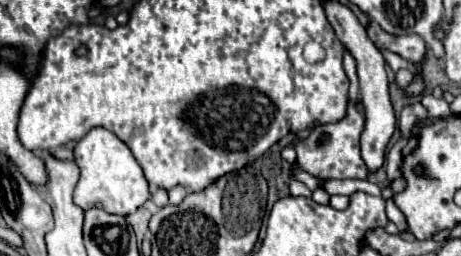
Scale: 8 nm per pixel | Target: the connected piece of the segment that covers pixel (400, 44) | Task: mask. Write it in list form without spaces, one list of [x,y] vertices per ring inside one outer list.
[[[374,21],[366,27],[366,31],[370,31],[370,39],[374,39],[374,43],[378,47],[394,51],[394,53],[398,53],[400,57],[404,57],[406,61],[410,61],[414,65],[424,63],[424,59],[426,59],[426,41],[420,35],[394,37],[394,35],[382,31],[378,27],[378,23],[374,23]]]

